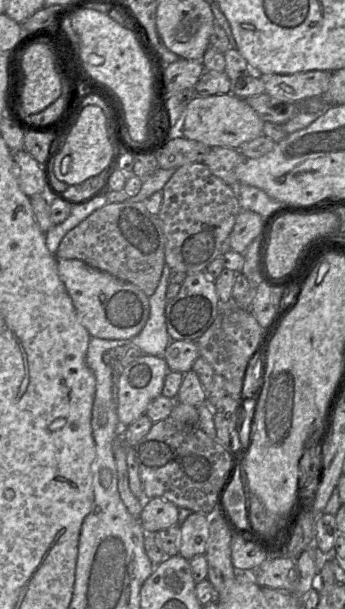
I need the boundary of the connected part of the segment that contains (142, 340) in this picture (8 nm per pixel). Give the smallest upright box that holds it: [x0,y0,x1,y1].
[131,264,172,357]

